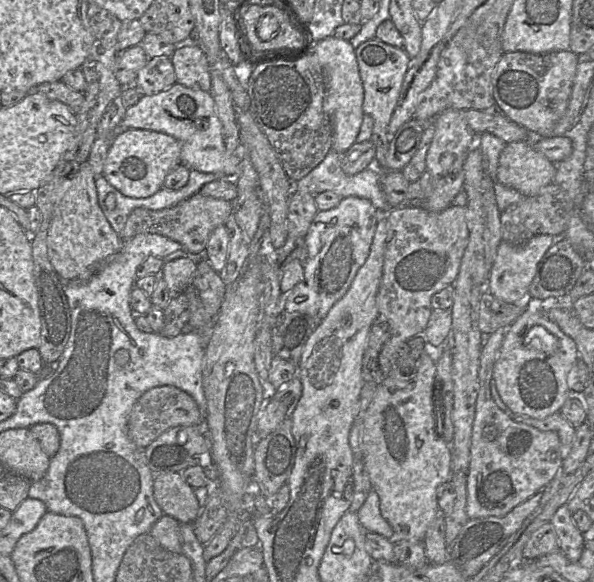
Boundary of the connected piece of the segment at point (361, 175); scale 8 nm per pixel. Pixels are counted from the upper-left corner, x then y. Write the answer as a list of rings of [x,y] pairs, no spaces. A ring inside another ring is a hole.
[[[330,150],[324,160],[317,165],[309,174],[302,179],[293,182],[293,190],[309,193],[316,196],[325,191],[334,191],[341,200],[345,197],[356,196],[368,199],[381,213],[387,213],[392,207],[387,203],[380,185],[380,176],[383,169],[378,161],[374,159],[371,165],[365,170],[355,174],[347,175],[341,168],[342,154],[335,150]]]

